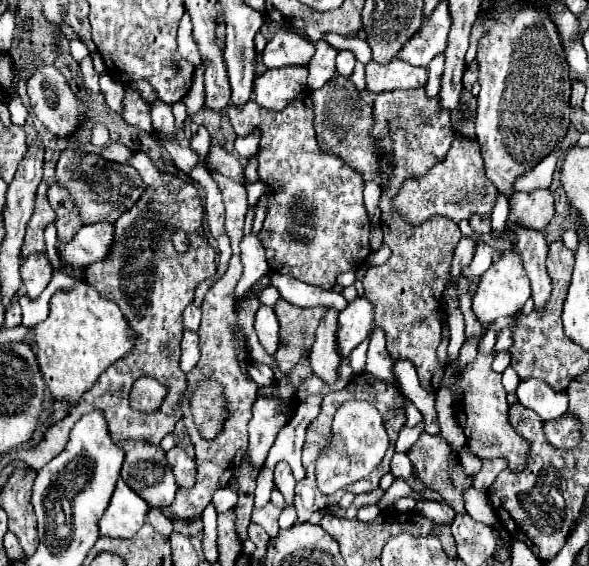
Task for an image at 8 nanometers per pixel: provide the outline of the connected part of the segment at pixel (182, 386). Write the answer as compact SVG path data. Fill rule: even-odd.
M136 152L127 162L142 178L150 178L150 188L144 196L126 210L114 222L114 242L104 260L90 264L84 270L84 280L94 286L104 298L116 302L124 312L128 324L138 336L134 350L118 364L112 364L96 384L80 398L78 406L60 422L56 422L36 448L20 448L16 454L20 460L40 470L50 462L68 442L68 434L78 418L90 410L104 410L108 418L112 438L146 438L158 444L166 434L174 430L174 424L182 418L180 398L186 392L186 376L180 370L180 342L182 342L182 310L194 300L194 290L200 282L216 274L216 250L210 244L210 236L204 224L204 206L194 184L178 178L176 174L162 172L152 158L144 152ZM174 230L188 234L188 250L178 252L172 244ZM140 376L156 378L166 386L168 396L162 406L152 412L138 412L130 406L130 390Z

